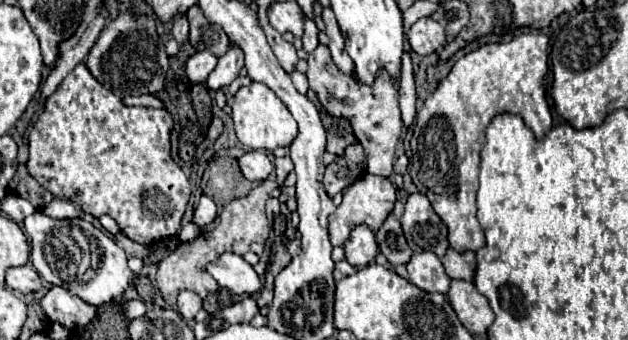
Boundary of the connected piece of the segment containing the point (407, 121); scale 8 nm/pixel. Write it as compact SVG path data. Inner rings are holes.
M404 51L402 55L402 75L400 75L400 109L402 109L402 121L406 127L412 125L416 115L416 87L414 87L414 75L412 75L412 59Z

